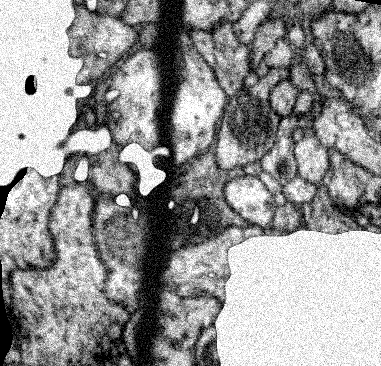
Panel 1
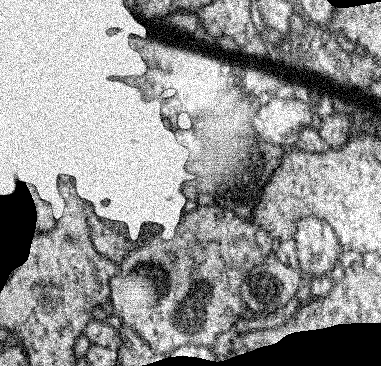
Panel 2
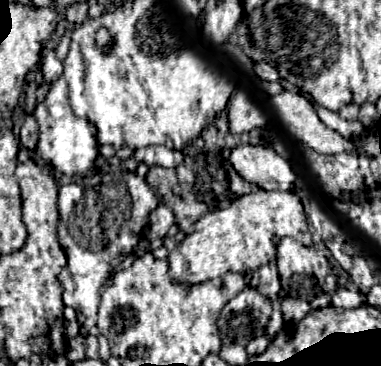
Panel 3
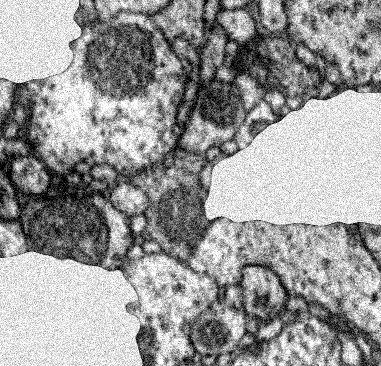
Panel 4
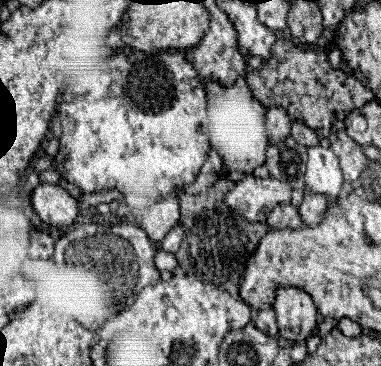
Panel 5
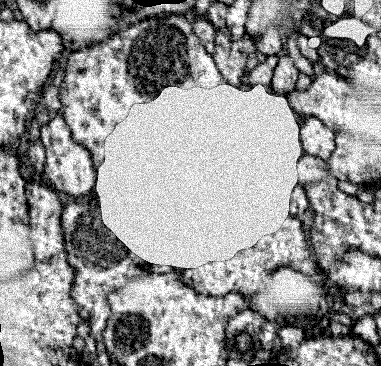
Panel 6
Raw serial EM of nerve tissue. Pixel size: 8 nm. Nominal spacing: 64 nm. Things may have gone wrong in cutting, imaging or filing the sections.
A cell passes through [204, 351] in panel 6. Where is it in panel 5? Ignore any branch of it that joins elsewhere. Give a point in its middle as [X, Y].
[161, 354]

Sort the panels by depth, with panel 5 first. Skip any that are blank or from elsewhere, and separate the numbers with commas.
5, 2, 4, 1, 6, 3

